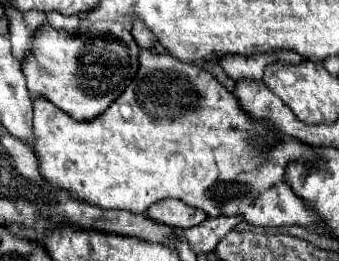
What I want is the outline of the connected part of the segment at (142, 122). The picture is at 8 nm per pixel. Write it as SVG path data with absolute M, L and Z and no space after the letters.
M148 50L140 52L140 68L132 84L114 100L102 116L96 116L92 122L76 122L72 116L66 116L58 106L50 104L46 98L34 98L32 102L34 118L32 132L36 142L32 146L42 178L62 190L72 192L76 200L106 208L106 210L128 210L128 212L146 212L150 204L164 198L180 198L184 204L204 210L208 216L234 216L244 214L250 224L260 226L306 226L320 230L320 220L306 208L306 204L290 190L282 180L288 162L298 160L308 148L294 140L286 138L276 144L270 154L254 152L252 132L264 136L268 128L264 124L254 124L246 116L234 98L214 76L196 66L180 62L170 54L152 54Z

